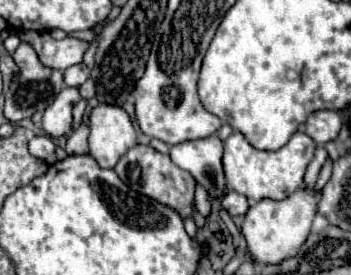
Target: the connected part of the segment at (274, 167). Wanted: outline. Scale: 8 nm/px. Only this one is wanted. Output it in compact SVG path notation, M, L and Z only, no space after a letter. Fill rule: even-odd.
M233 131L231 137L225 141L225 153L223 153L223 169L225 169L227 187L245 195L251 203L261 201L265 197L281 201L301 187L305 169L313 159L315 147L317 145L311 137L307 137L303 131L297 131L281 149L259 151L251 147L239 131Z

